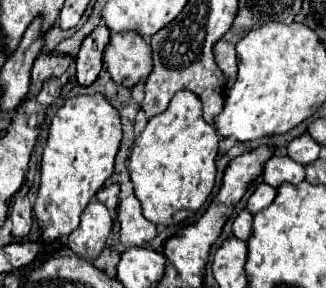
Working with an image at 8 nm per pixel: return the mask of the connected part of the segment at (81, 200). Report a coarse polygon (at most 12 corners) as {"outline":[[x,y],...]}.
{"outline":[[77,95],[53,117],[35,217],[67,237],[113,175],[119,111]]}

